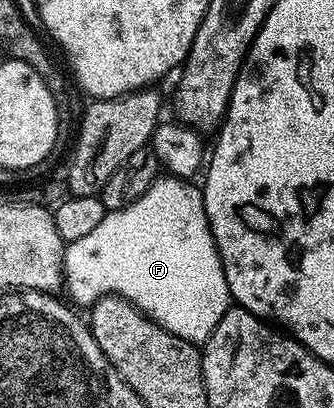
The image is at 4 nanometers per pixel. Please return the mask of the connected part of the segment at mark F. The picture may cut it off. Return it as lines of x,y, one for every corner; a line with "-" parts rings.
161,175
146,195
126,207
108,211
90,235
67,242
63,288
72,296
71,304
91,307
103,297
121,297
175,337
191,341
197,347
203,346
230,308
230,294
224,264
206,215
204,195
194,185
191,180

